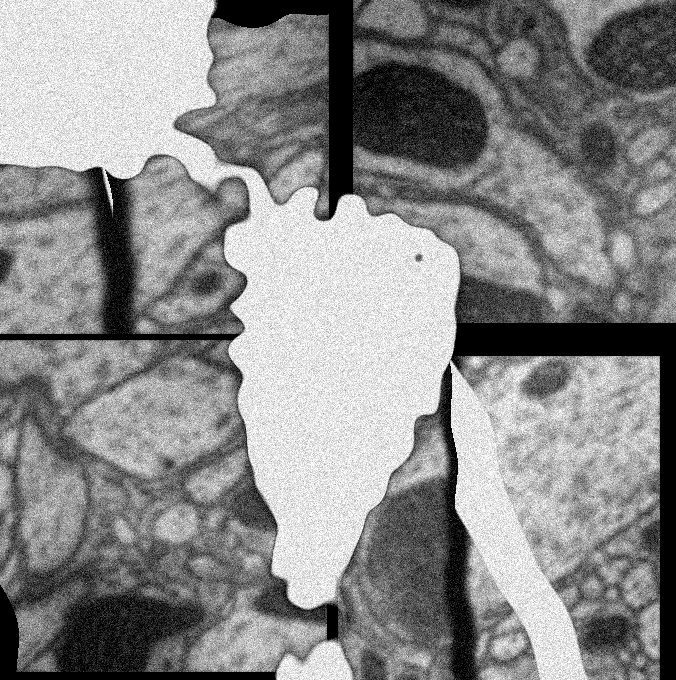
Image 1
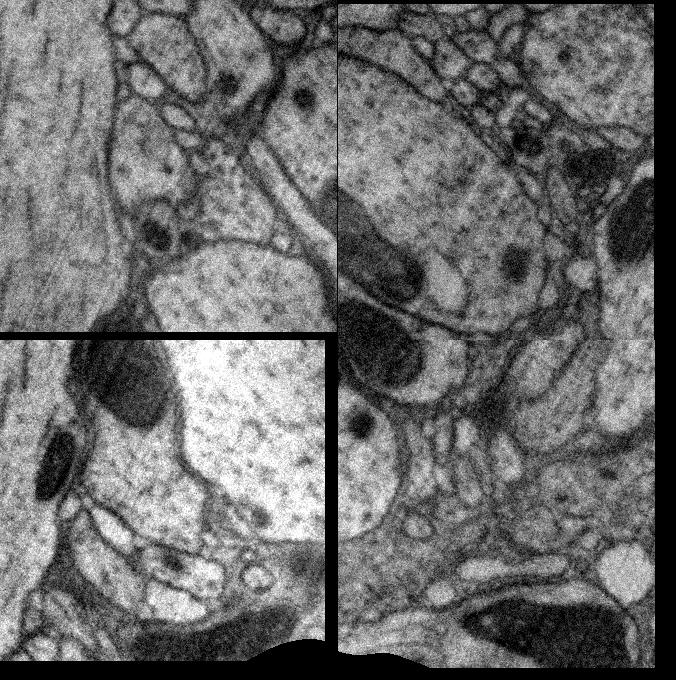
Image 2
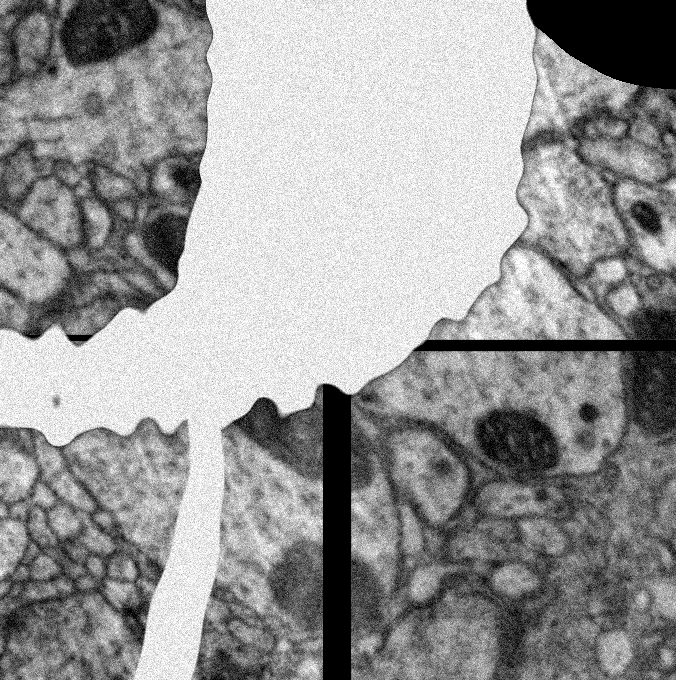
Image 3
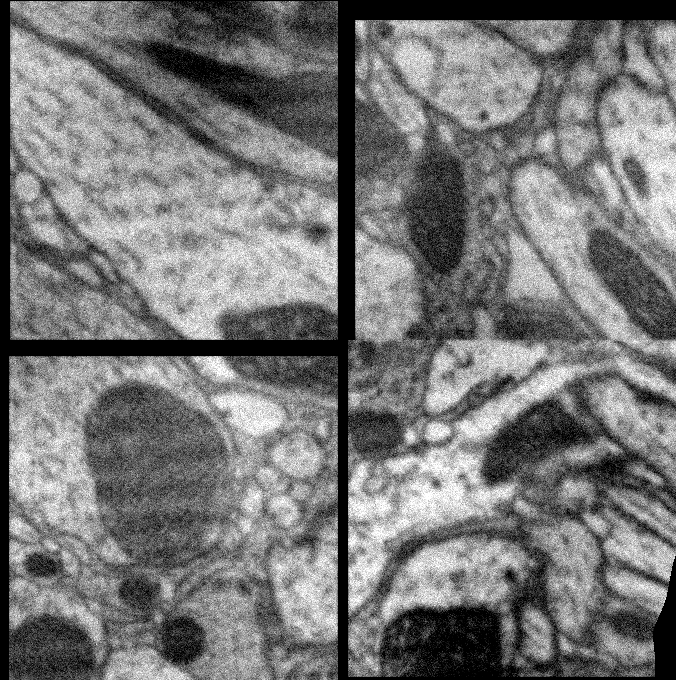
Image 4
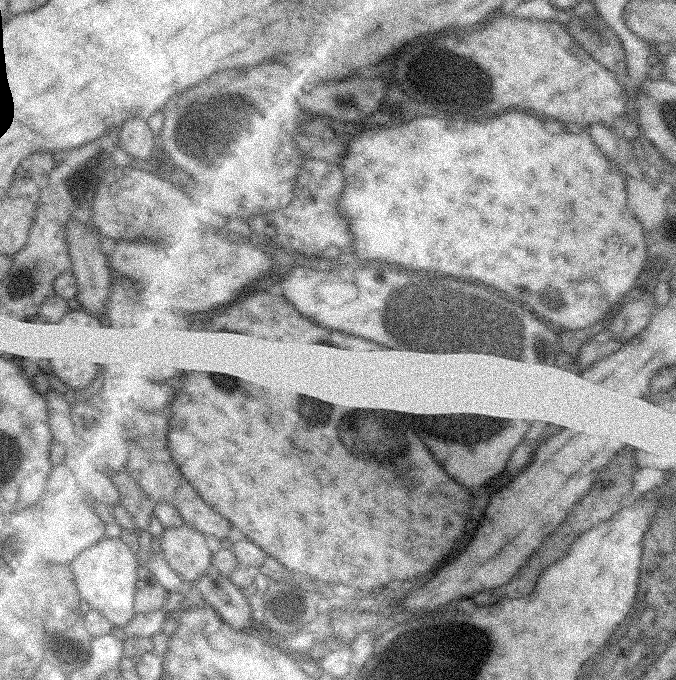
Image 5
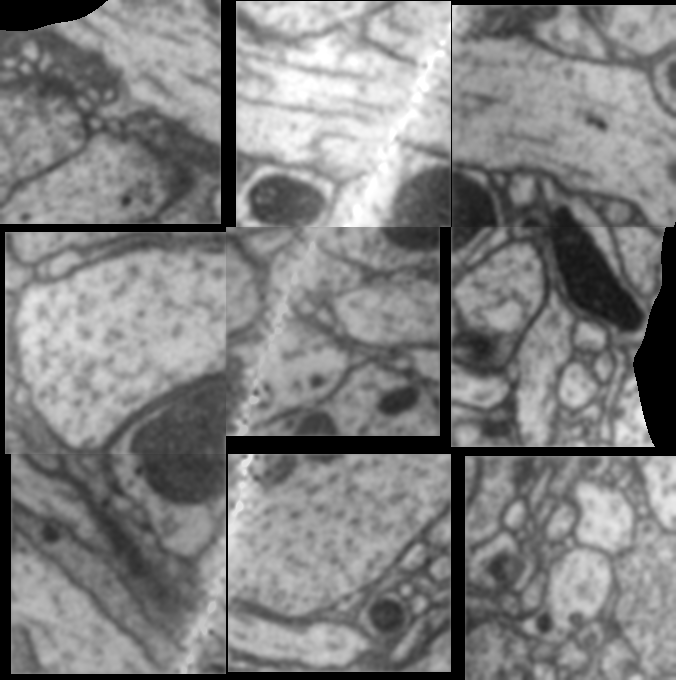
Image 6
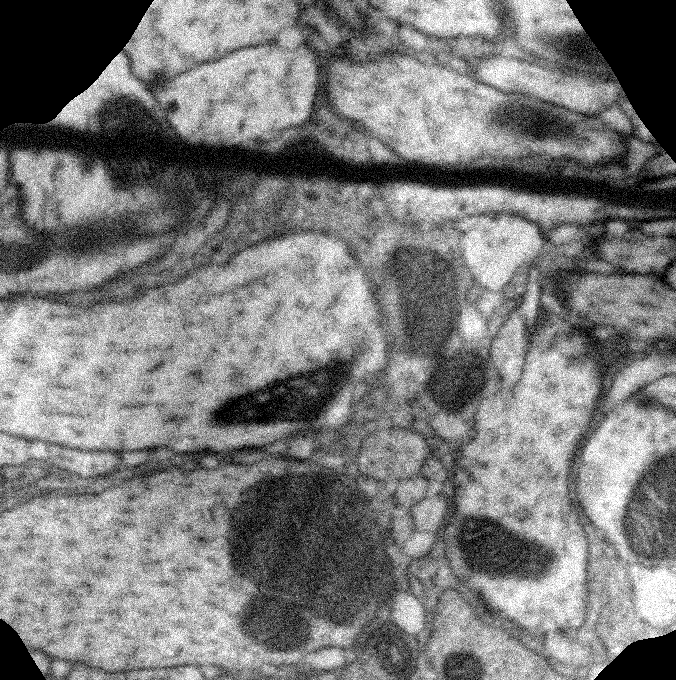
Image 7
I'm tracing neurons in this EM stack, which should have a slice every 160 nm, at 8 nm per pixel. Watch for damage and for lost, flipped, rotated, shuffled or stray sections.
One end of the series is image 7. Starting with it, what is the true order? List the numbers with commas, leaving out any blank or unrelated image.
7, 4, 1, 3, 2, 5, 6

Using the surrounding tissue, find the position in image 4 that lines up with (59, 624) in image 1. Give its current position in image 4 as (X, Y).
(582, 288)

